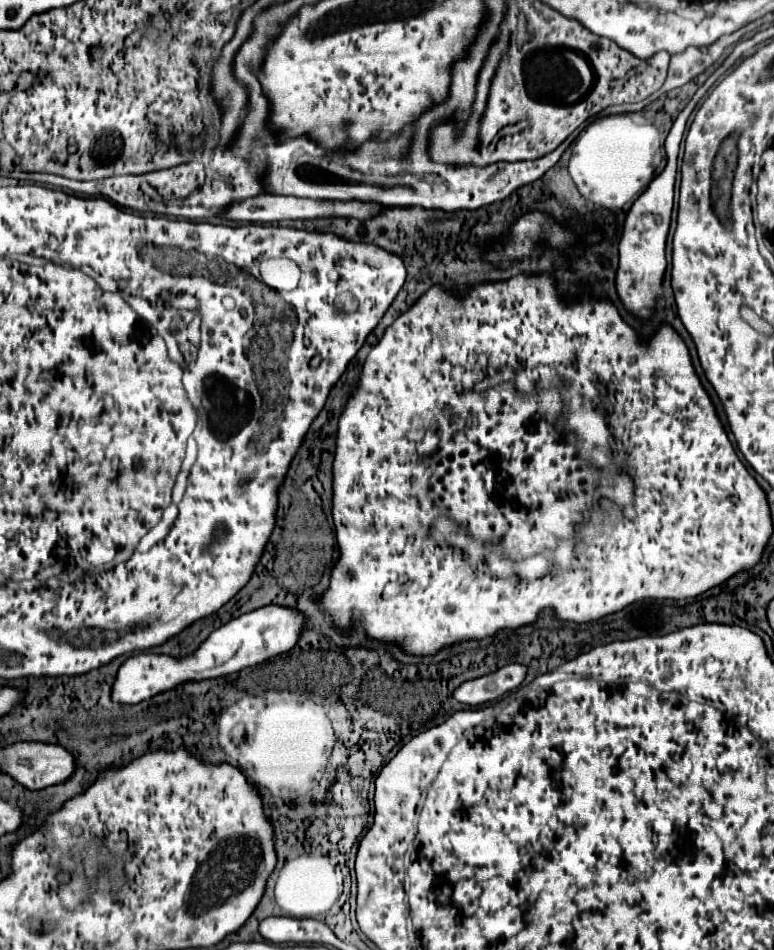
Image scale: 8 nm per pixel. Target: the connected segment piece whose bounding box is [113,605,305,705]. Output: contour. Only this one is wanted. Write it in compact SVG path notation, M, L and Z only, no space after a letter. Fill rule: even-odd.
M267 605L251 613L245 613L237 619L231 619L227 625L213 631L209 639L195 653L183 659L173 659L167 655L149 655L149 653L133 655L121 665L117 673L117 679L113 685L113 699L119 703L135 705L143 699L149 699L189 679L201 681L201 679L213 679L213 677L237 673L245 667L265 661L271 655L289 651L297 643L303 623L305 621L299 611L277 607L277 605Z

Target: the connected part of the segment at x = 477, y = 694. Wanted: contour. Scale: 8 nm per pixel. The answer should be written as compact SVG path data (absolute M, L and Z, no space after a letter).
M517 663L515 665L505 665L503 669L499 669L491 675L483 675L483 677L465 681L463 685L459 685L453 691L453 697L459 703L479 707L483 703L499 699L503 693L521 685L523 677L525 677L525 667L523 665L517 665Z

